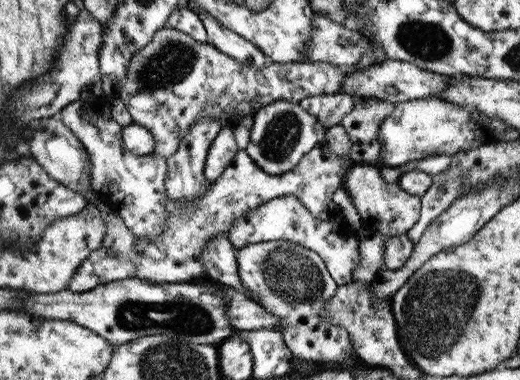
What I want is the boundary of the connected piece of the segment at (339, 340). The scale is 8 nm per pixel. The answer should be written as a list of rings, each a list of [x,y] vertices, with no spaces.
[[[271,240],[248,244],[236,250],[238,275],[251,300],[279,318],[285,345],[294,358],[301,362],[341,363],[351,353],[349,333],[343,327],[321,319],[327,301],[333,300],[339,285],[328,273],[324,260],[287,240]]]

